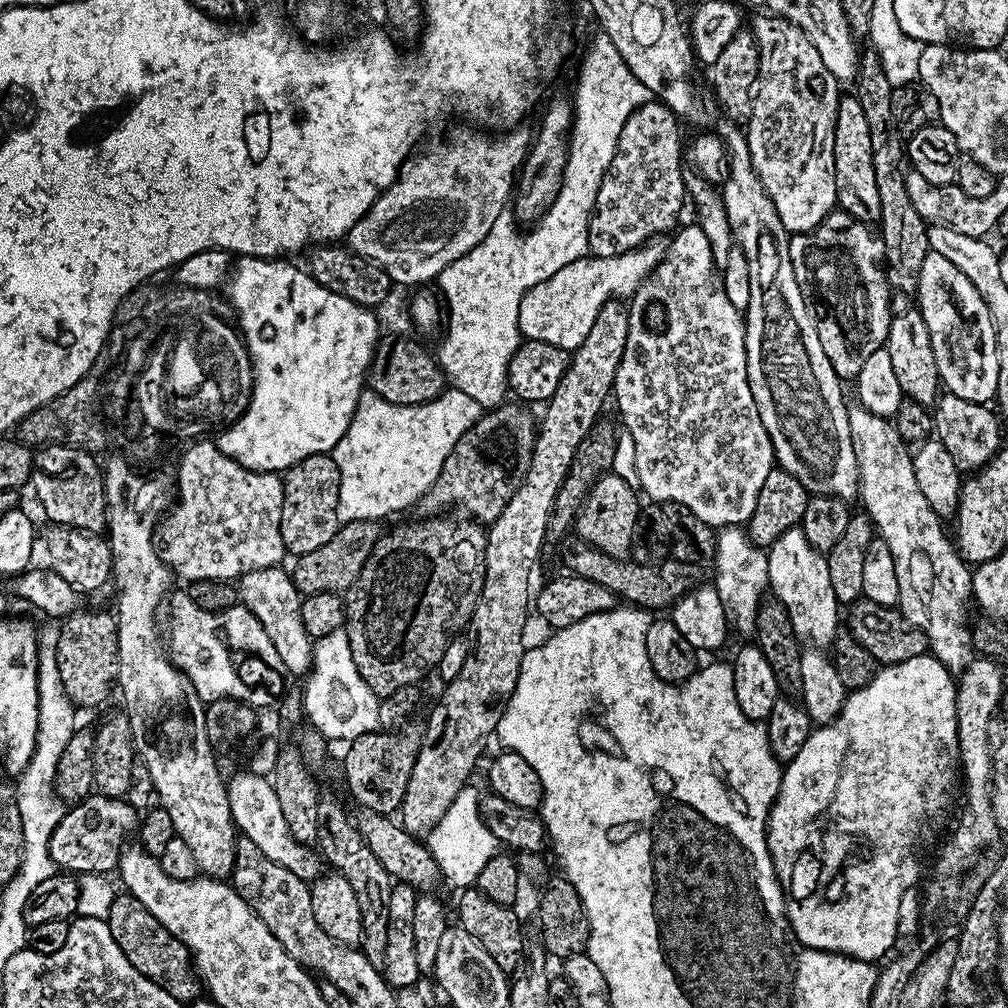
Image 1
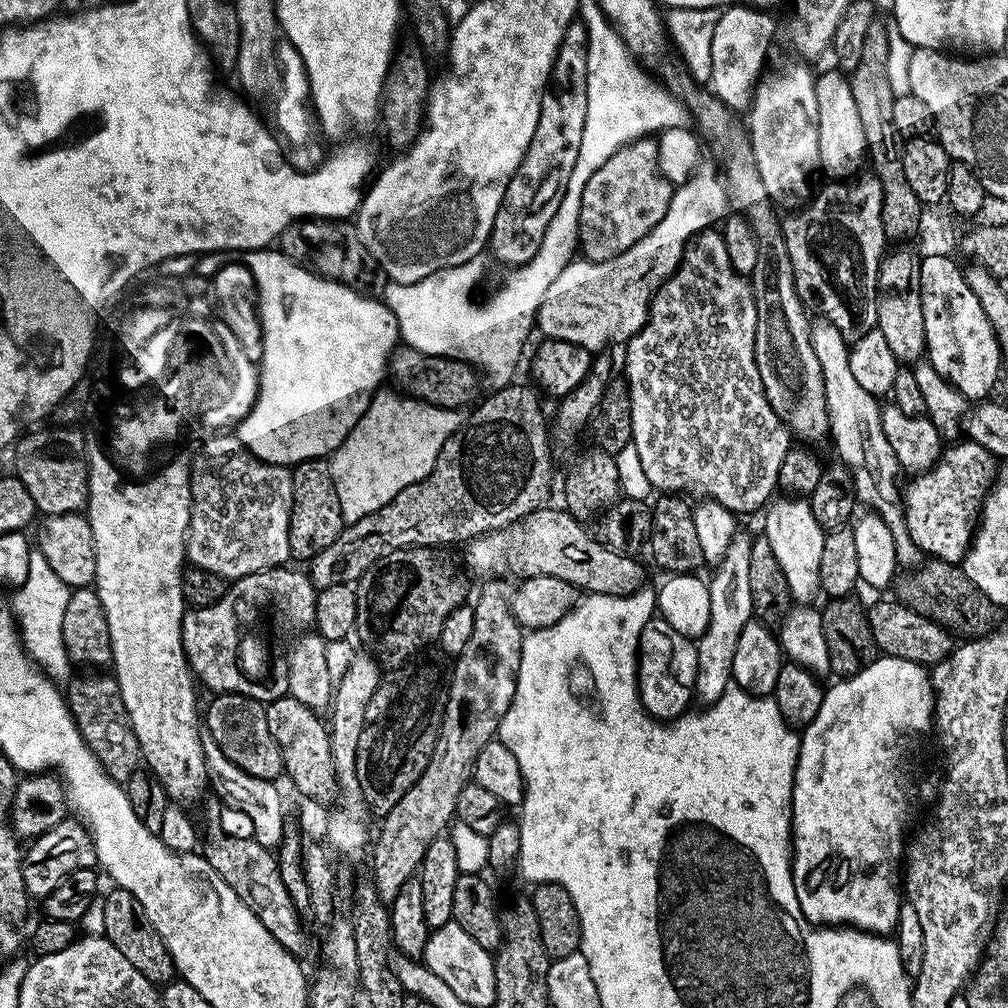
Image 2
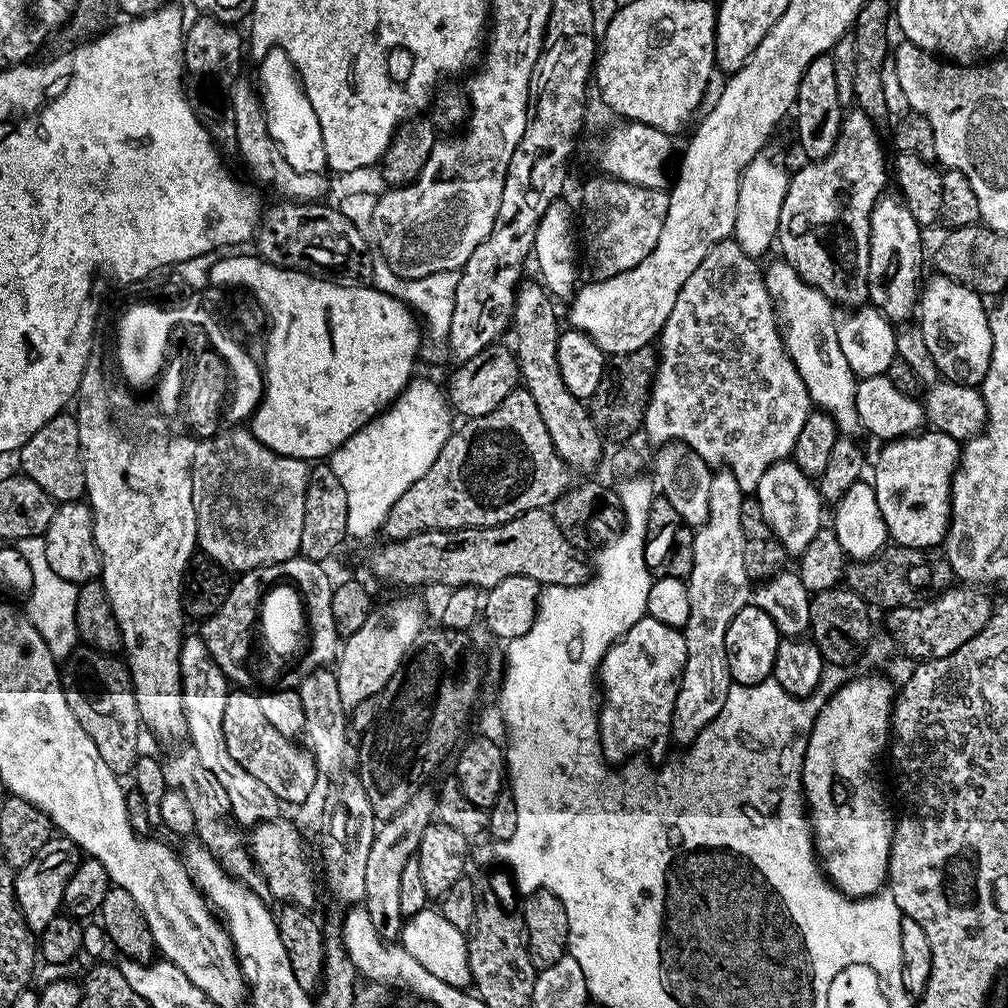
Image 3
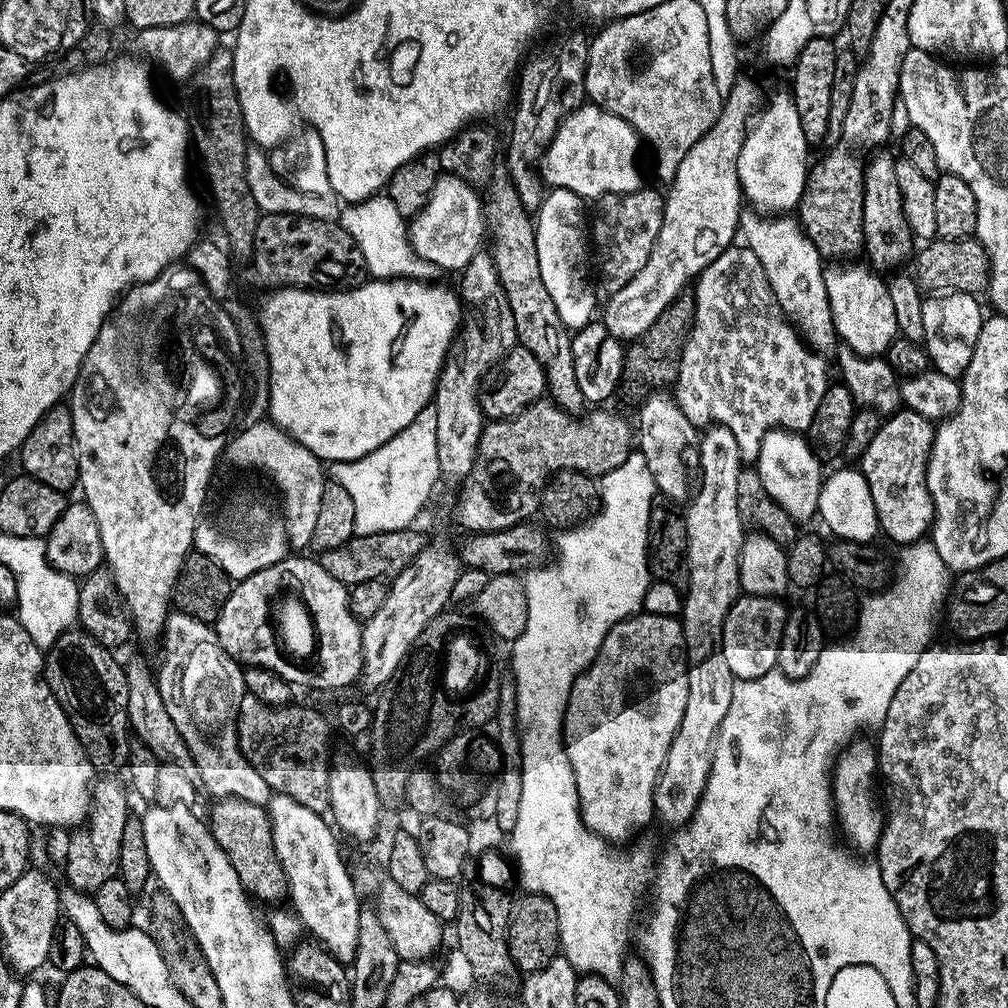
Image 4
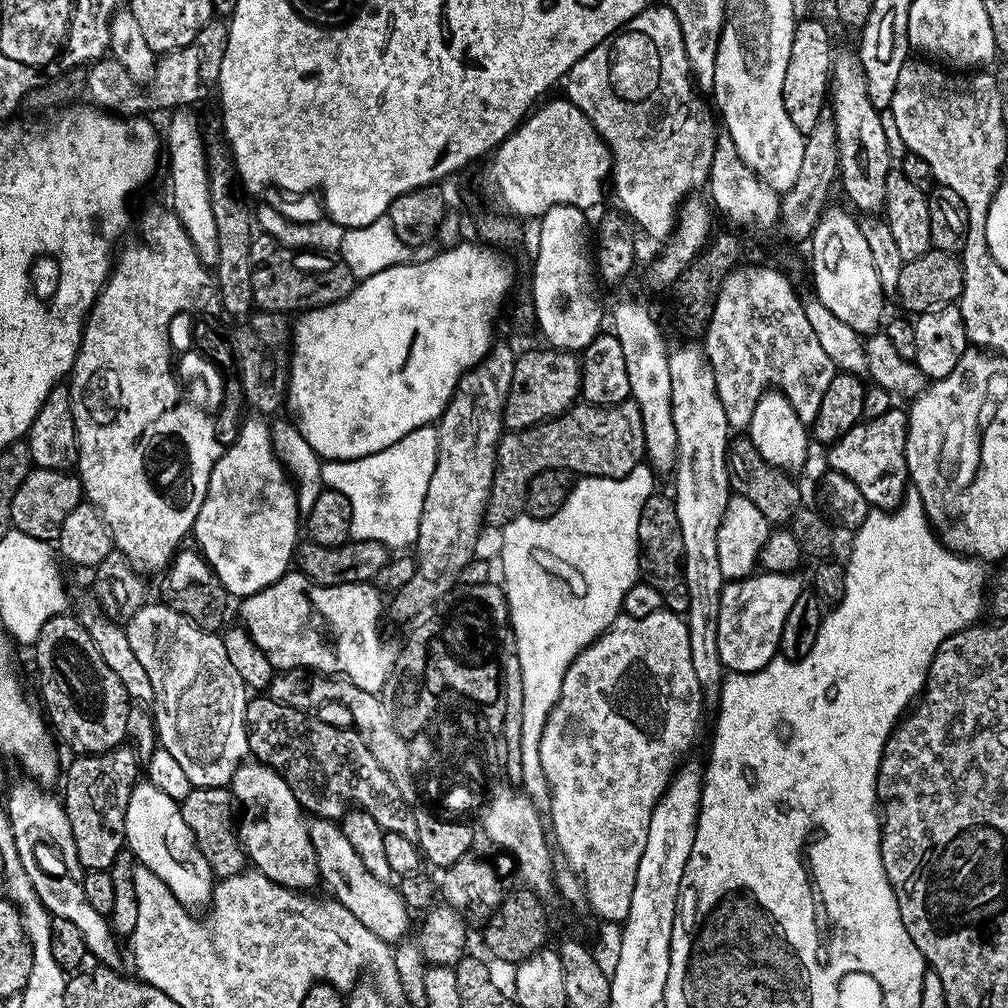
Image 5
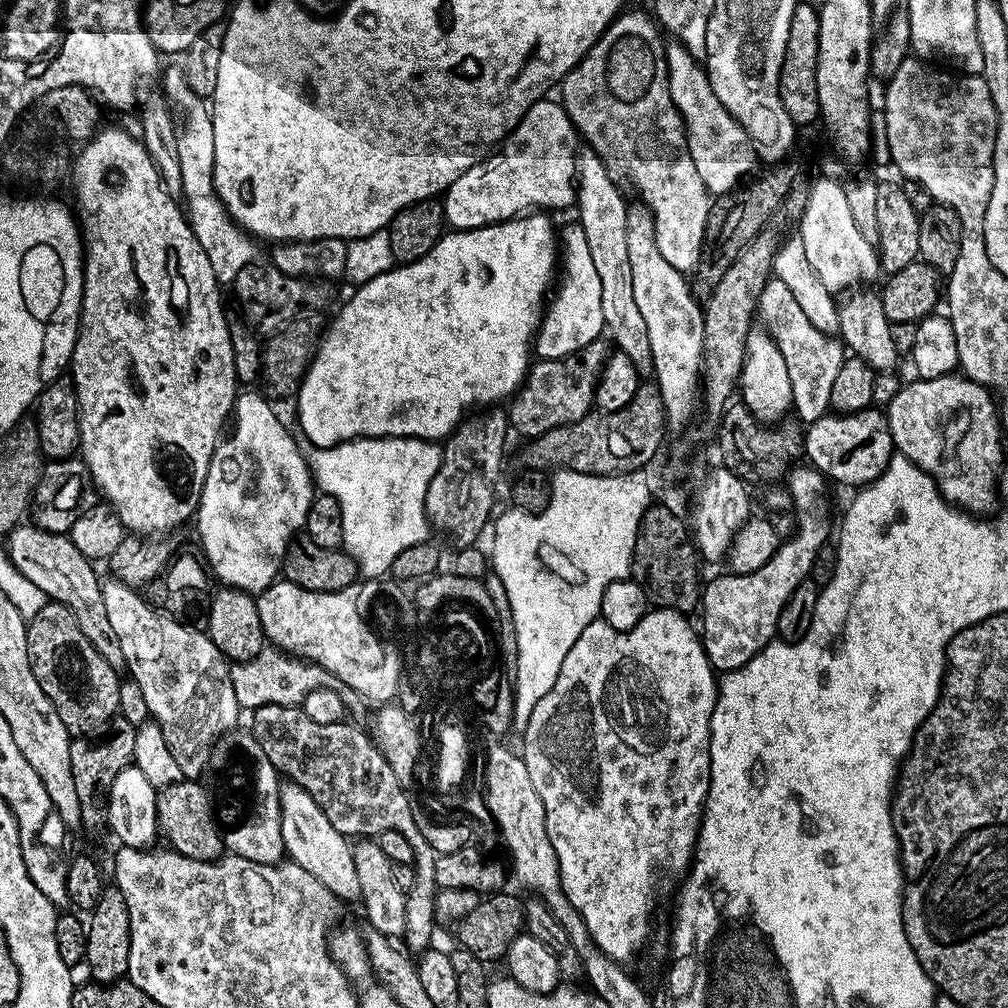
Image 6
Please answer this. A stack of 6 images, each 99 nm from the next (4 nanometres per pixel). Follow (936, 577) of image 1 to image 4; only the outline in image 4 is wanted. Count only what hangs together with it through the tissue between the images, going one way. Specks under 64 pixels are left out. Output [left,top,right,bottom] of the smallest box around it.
[738,210,838,354]

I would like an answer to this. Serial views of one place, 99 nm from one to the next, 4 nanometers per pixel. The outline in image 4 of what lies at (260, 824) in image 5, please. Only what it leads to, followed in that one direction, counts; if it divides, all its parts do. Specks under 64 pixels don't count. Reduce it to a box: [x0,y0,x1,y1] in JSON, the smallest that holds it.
[266,794,361,966]

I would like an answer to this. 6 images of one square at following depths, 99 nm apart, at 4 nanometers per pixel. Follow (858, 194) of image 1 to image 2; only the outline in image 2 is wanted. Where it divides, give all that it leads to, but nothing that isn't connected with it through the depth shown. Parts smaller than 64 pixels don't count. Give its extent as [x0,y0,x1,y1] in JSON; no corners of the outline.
[814,70,868,182]

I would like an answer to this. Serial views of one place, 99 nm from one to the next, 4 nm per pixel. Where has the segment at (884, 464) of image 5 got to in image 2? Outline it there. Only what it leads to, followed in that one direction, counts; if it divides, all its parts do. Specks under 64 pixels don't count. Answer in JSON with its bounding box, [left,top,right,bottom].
[902,438,998,565]

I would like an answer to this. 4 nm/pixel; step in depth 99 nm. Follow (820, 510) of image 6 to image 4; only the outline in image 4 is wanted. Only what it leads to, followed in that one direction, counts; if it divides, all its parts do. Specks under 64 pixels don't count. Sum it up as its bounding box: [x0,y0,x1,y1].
[722,594,789,680]

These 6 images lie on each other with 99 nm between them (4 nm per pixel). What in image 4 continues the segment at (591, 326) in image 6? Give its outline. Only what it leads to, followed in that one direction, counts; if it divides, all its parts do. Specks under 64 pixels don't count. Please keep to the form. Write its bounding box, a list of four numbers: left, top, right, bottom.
[534,188,598,330]

